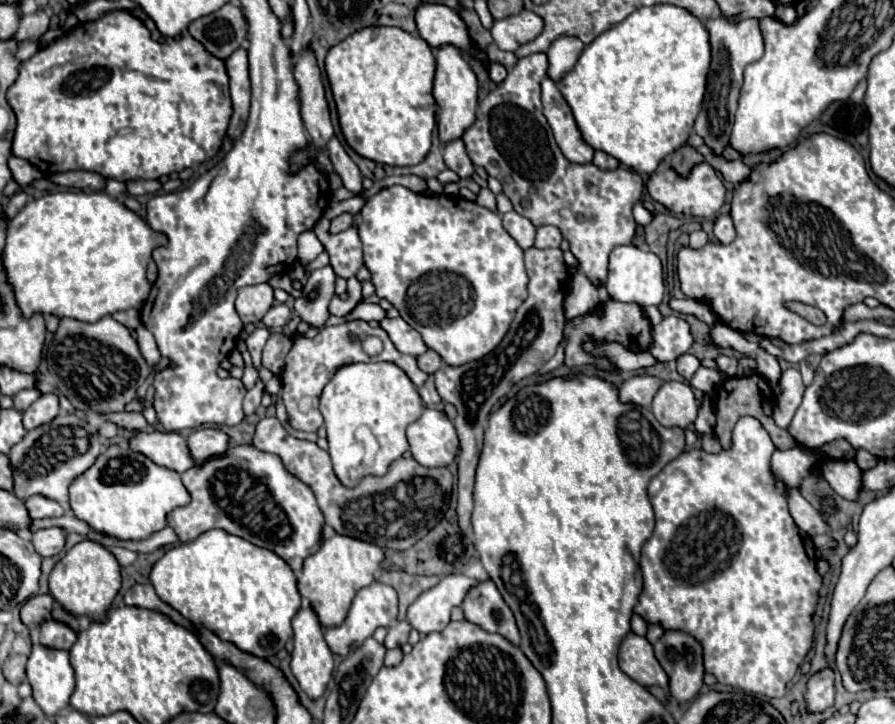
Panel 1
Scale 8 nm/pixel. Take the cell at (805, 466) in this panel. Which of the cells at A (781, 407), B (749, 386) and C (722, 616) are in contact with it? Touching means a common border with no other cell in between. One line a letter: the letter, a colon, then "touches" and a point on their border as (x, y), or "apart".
A: apart
B: touches (787, 449)
C: touches (772, 470)

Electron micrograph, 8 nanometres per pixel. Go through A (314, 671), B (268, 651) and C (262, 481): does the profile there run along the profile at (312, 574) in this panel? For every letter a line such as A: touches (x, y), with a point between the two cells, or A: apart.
A: touches (316, 617)
B: touches (297, 589)
C: touches (310, 555)

